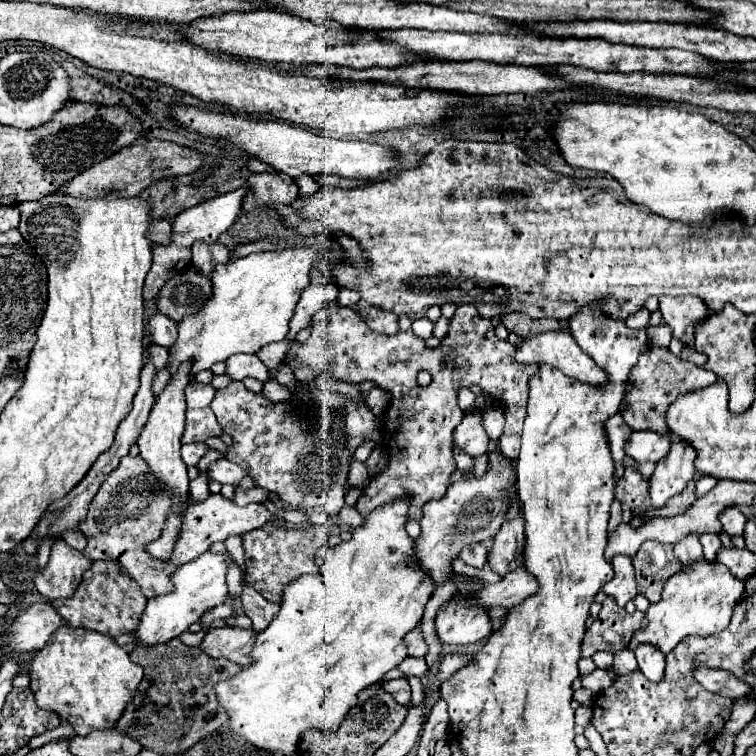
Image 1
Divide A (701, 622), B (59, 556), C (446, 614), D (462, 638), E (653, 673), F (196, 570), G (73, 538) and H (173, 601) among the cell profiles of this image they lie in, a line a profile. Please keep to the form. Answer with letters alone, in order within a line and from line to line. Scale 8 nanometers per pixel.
A
B
C D
E
F H
G

